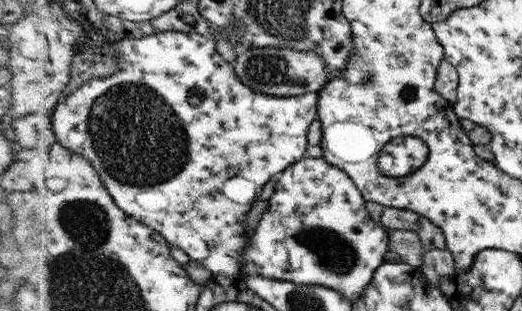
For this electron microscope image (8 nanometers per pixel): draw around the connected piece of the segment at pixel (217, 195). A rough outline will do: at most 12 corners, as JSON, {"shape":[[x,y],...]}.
{"shape":[[214,36],[114,42],[53,112],[116,202],[216,276],[306,157],[318,92]]}

